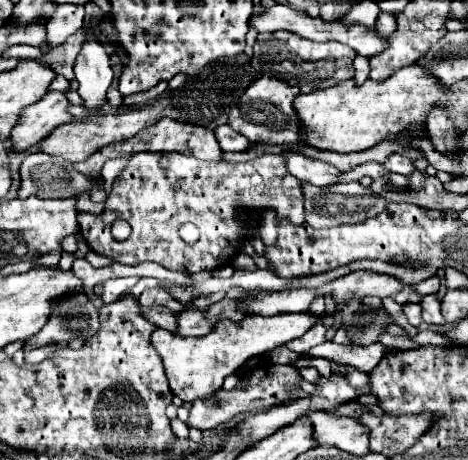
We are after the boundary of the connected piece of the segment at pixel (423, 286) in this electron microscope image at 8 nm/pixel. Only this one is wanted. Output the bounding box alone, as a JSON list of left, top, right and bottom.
[415,276,441,296]

